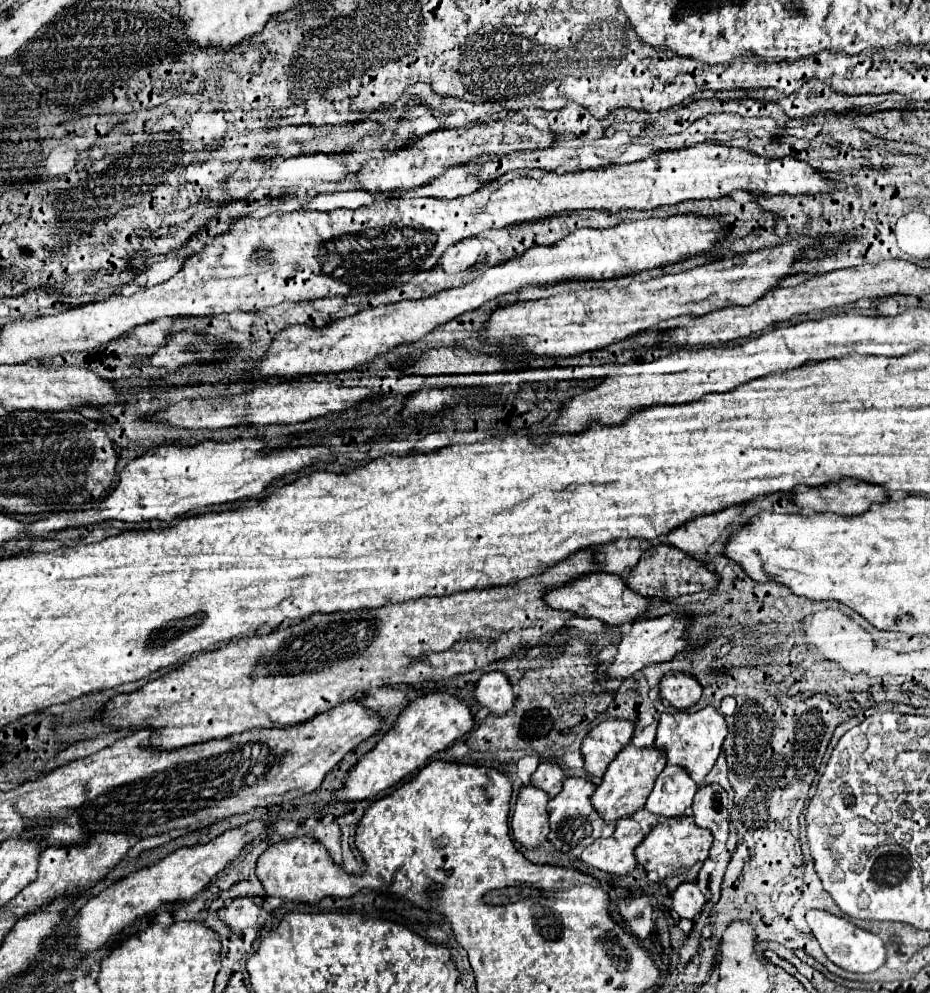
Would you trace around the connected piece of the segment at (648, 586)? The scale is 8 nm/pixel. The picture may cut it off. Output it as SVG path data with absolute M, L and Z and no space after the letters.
M651 546L649 550L643 552L643 558L631 570L627 584L631 590L635 590L641 596L675 600L675 598L685 596L685 594L695 594L701 590L715 590L717 576L711 574L699 560L691 558L689 554L685 554L673 546Z

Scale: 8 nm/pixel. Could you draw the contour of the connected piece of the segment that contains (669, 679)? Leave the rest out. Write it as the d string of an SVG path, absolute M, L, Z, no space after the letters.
M667 672L659 682L661 698L677 710L687 710L701 698L701 684L685 672Z

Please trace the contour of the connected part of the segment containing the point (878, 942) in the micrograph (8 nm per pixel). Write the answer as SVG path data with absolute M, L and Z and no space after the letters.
M809 910L807 912L807 924L809 924L811 932L815 934L815 938L819 940L825 956L833 964L837 964L839 968L843 968L847 972L863 974L863 972L875 972L877 968L881 968L885 964L885 954L887 954L885 942L879 936L851 924L847 918L833 916L831 912L823 912L823 910Z

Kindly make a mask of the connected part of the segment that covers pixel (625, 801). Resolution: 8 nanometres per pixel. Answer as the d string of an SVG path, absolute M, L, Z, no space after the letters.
M633 744L625 746L617 758L609 764L607 772L603 774L603 782L597 786L591 802L593 802L593 808L601 814L601 818L607 822L607 824L613 824L617 822L619 818L627 818L631 816L633 812L641 810L647 802L647 796L651 794L653 790L653 784L655 784L655 778L659 776L659 772L665 768L665 758L667 754L663 754L663 750L659 750L657 746L649 746L649 748L637 748Z

